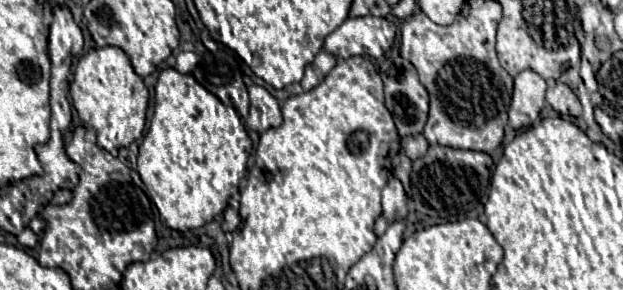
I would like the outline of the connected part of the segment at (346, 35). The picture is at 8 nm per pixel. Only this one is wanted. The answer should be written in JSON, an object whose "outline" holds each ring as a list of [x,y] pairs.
{"outline":[[[376,16],[348,18],[342,26],[338,26],[332,34],[326,36],[326,50],[336,58],[364,56],[364,58],[380,58],[388,52],[396,38],[394,22]]]}

